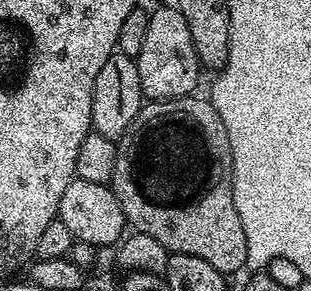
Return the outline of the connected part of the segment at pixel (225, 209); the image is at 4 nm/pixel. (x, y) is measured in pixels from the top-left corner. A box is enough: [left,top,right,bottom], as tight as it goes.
[111,95,247,274]

